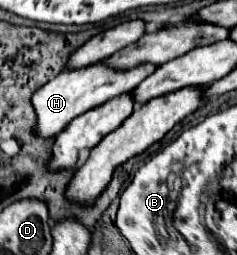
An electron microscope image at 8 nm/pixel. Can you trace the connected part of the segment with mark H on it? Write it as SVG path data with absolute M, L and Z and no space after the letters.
M104 62L82 68L82 70L64 70L60 72L54 80L46 82L44 86L40 86L30 102L36 114L36 122L34 122L34 134L38 138L52 138L58 132L62 132L76 116L120 96L130 92L138 82L142 82L142 78L150 76L154 72L154 66L142 66L142 70L124 70L122 74L114 74L114 70L108 70L108 66L104 66Z

